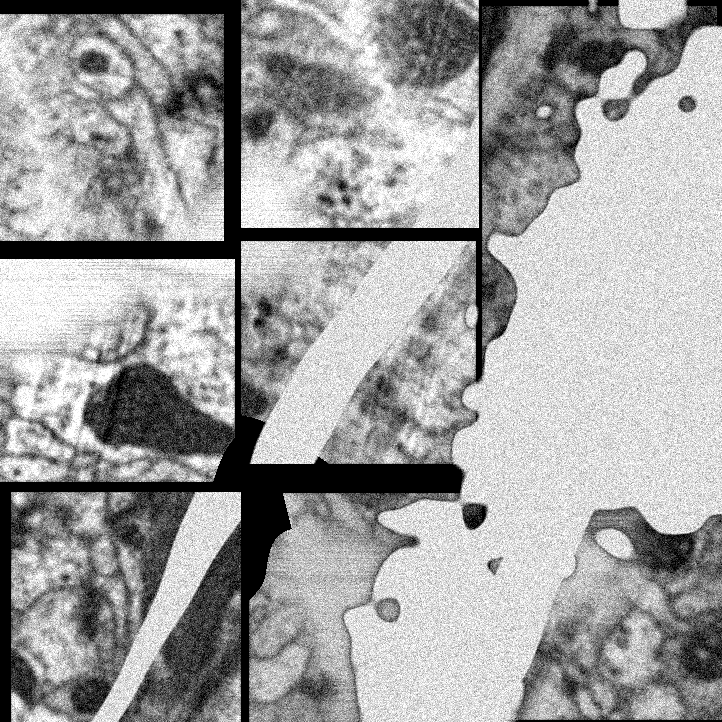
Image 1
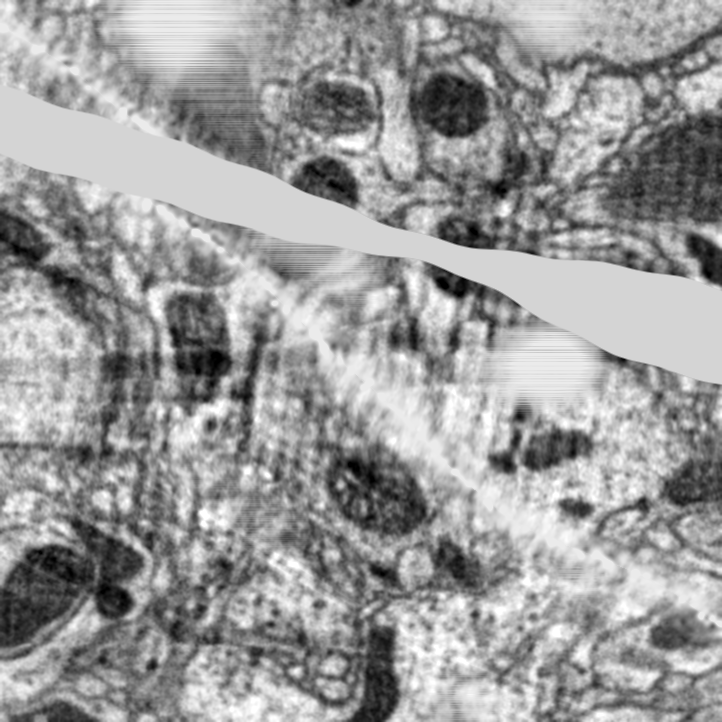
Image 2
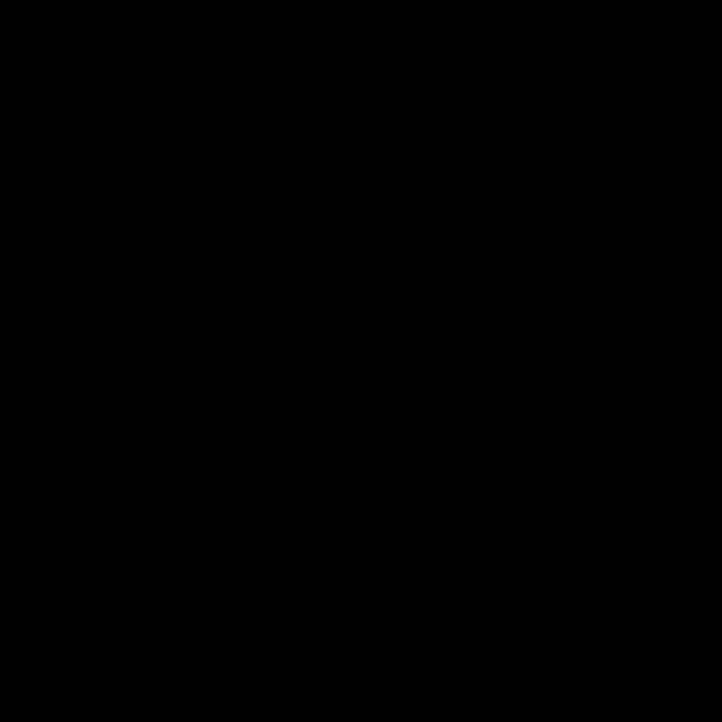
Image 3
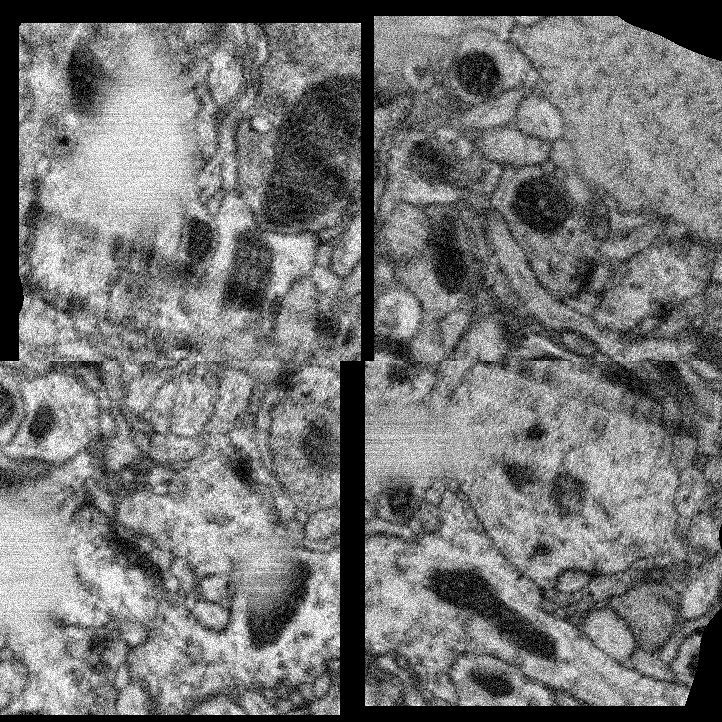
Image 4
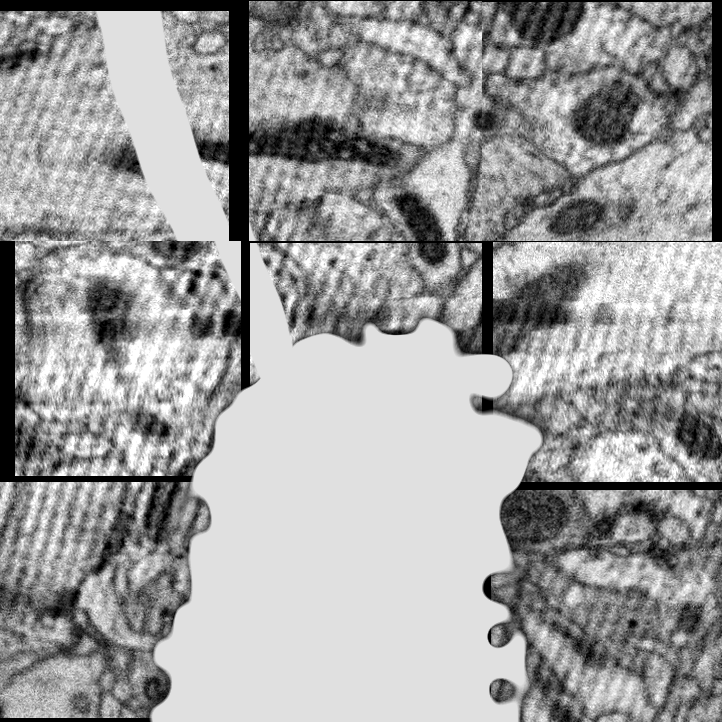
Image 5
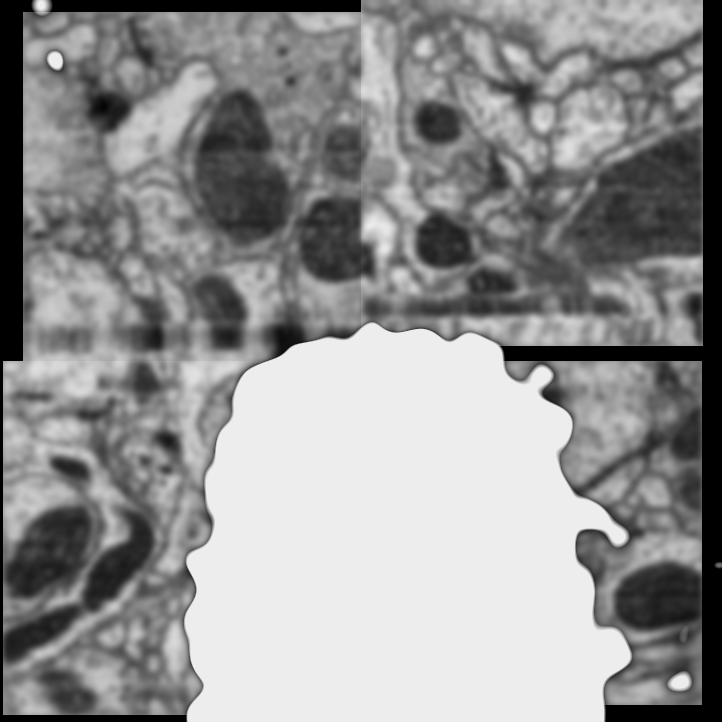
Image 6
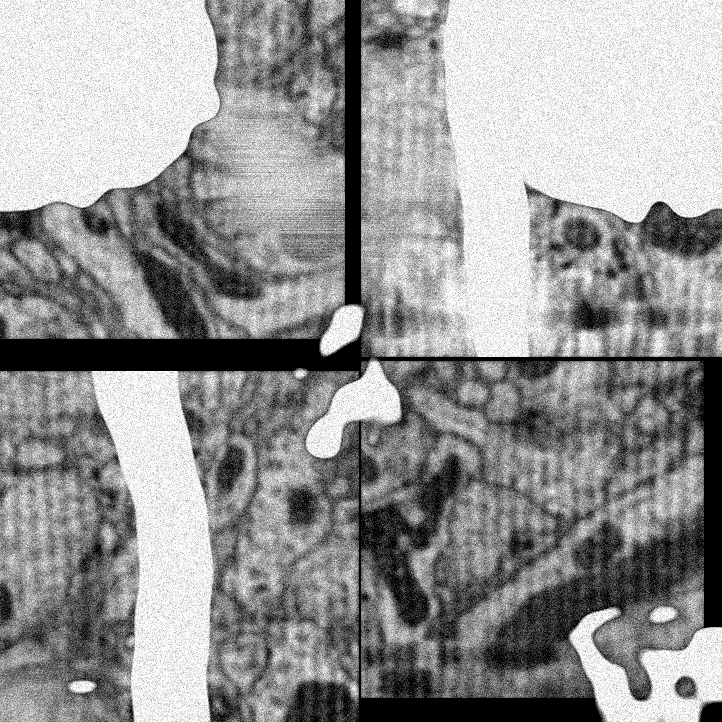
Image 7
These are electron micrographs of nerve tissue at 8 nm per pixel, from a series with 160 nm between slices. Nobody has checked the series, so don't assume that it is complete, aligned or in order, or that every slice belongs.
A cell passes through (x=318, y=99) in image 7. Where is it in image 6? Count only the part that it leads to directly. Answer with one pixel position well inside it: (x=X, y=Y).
(x=658, y=495)

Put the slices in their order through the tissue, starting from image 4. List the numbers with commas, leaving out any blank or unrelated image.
4, 2, 6, 1, 7, 5

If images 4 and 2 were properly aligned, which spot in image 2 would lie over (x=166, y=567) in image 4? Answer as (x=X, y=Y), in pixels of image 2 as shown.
(x=276, y=661)

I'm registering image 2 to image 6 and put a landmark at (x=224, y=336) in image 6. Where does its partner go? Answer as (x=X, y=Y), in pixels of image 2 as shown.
(x=202, y=361)

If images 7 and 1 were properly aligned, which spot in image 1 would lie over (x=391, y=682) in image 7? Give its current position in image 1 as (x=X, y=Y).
(x=634, y=584)

